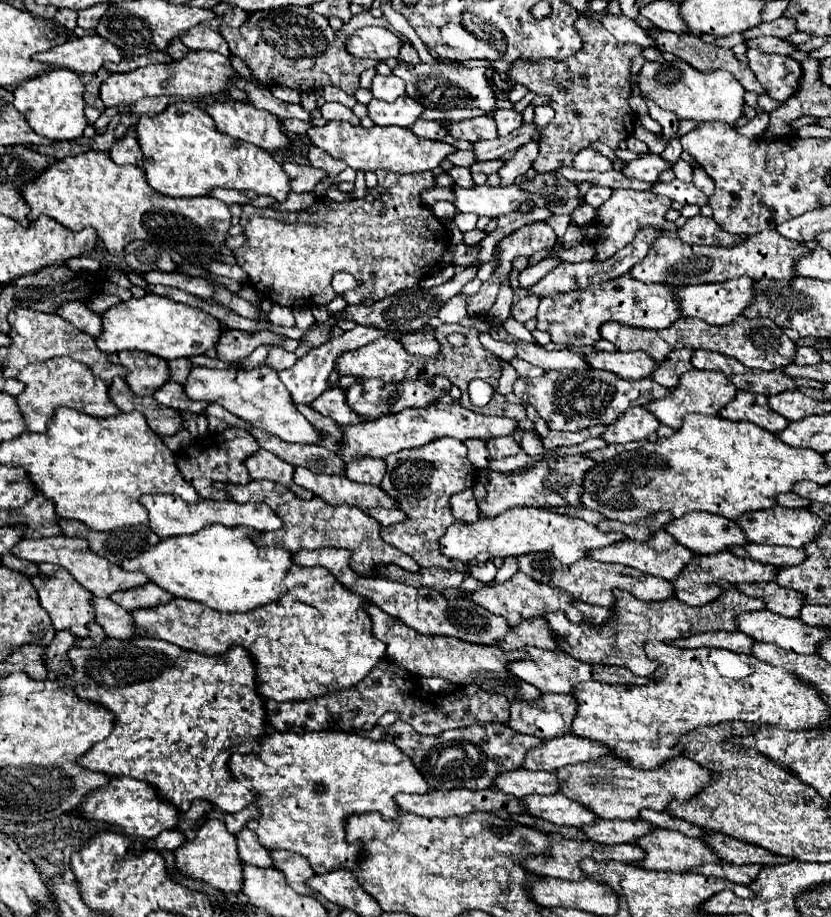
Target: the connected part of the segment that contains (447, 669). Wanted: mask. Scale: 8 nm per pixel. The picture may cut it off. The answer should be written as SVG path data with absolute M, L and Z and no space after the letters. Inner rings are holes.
M376 605L368 607L368 613L374 623L374 633L380 641L386 643L386 653L392 661L408 669L410 673L418 677L442 677L452 681L454 685L478 685L486 693L494 695L504 695L508 701L538 701L540 699L540 689L534 685L514 677L508 669L510 663L518 659L526 659L526 651L516 651L516 653L504 653L500 647L490 647L490 645L472 645L468 641L456 641L452 637L428 637L422 633L416 633L412 627L404 625L400 619L390 617Z

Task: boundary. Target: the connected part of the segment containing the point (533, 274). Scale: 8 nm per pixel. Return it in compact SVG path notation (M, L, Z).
M548 255L548 257L544 257L540 263L536 263L536 265L532 265L532 267L526 267L526 269L520 273L520 277L518 277L520 287L522 287L522 289L530 289L530 287L536 285L546 273L550 273L552 267L556 267L556 265L560 265L560 263L562 263L562 261L560 261L558 257Z

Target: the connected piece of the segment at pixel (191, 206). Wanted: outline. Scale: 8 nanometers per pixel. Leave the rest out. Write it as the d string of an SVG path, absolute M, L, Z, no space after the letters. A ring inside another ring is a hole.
M88 151L58 161L32 185L24 187L30 205L30 221L48 215L72 231L94 227L110 255L122 255L124 247L136 239L160 245L172 261L182 265L206 267L220 261L222 243L230 229L228 205L214 197L172 198L156 193L138 167L118 167L108 153Z

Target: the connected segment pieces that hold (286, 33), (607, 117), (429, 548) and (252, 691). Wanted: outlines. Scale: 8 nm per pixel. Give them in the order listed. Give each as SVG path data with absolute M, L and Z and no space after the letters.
M274 9L274 11L262 11L262 13L252 13L248 25L242 25L238 29L234 27L220 27L222 37L226 37L228 47L232 51L232 55L238 55L254 73L254 77L258 81L262 81L266 87L290 87L296 91L316 91L322 89L326 85L334 85L342 91L346 91L348 95L354 95L360 85L358 85L358 77L364 69L370 69L376 65L374 59L358 59L352 57L346 49L346 39L352 35L352 29L342 27L340 31L332 29L326 17L320 17L318 13L314 13L312 9Z
M592 15L578 17L578 21L576 21L576 31L580 33L580 37L584 41L584 49L580 53L576 53L576 57L570 57L568 61L560 61L560 63L558 61L540 61L540 65L528 65L528 63L516 61L516 65L510 69L512 85L522 83L536 95L548 95L552 99L550 107L556 111L556 117L540 133L540 153L538 153L536 161L532 163L532 169L536 173L548 173L548 171L556 171L560 167L570 167L574 157L596 141L600 141L616 151L620 141L630 137L634 131L636 115L632 113L632 109L628 105L628 95L630 95L628 77L630 77L632 57L638 55L642 51L642 47L632 45L632 43L618 43L604 29L604 25L598 19L590 19L590 17Z
M442 437L436 439L428 445L422 445L420 449L404 449L398 453L388 455L386 459L386 467L388 473L384 475L384 481L380 483L380 487L396 501L400 501L400 509L408 513L408 521L402 521L400 527L404 529L394 529L394 527L384 527L382 529L382 539L388 541L390 545L402 549L404 553L412 555L416 559L416 563L420 567L444 567L448 569L448 559L440 553L440 537L446 533L448 529L448 509L450 509L450 497L454 493L460 493L468 487L474 485L478 473L474 473L472 463L466 459L466 447L460 439L452 439L452 437Z
M136 637L132 641L104 639L90 649L72 647L68 657L76 669L72 677L62 679L76 687L78 697L98 701L116 715L116 727L102 743L96 743L80 763L92 771L104 771L114 777L132 777L152 783L160 797L176 805L180 811L188 811L194 799L212 801L220 811L238 813L258 801L258 793L238 783L230 769L228 759L232 755L232 737L238 733L266 733L268 719L264 699L256 685L256 663L252 655L232 645L224 655L204 657L200 653L186 651L178 645L160 639Z

